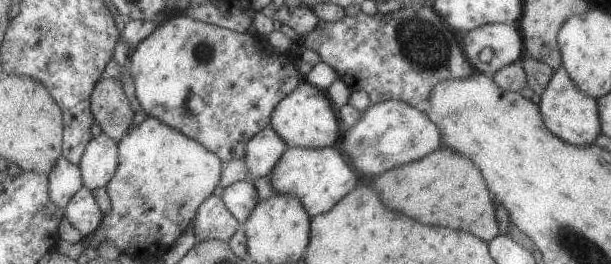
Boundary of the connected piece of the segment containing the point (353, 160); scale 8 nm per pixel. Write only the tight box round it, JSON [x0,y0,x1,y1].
[337,99,441,181]

